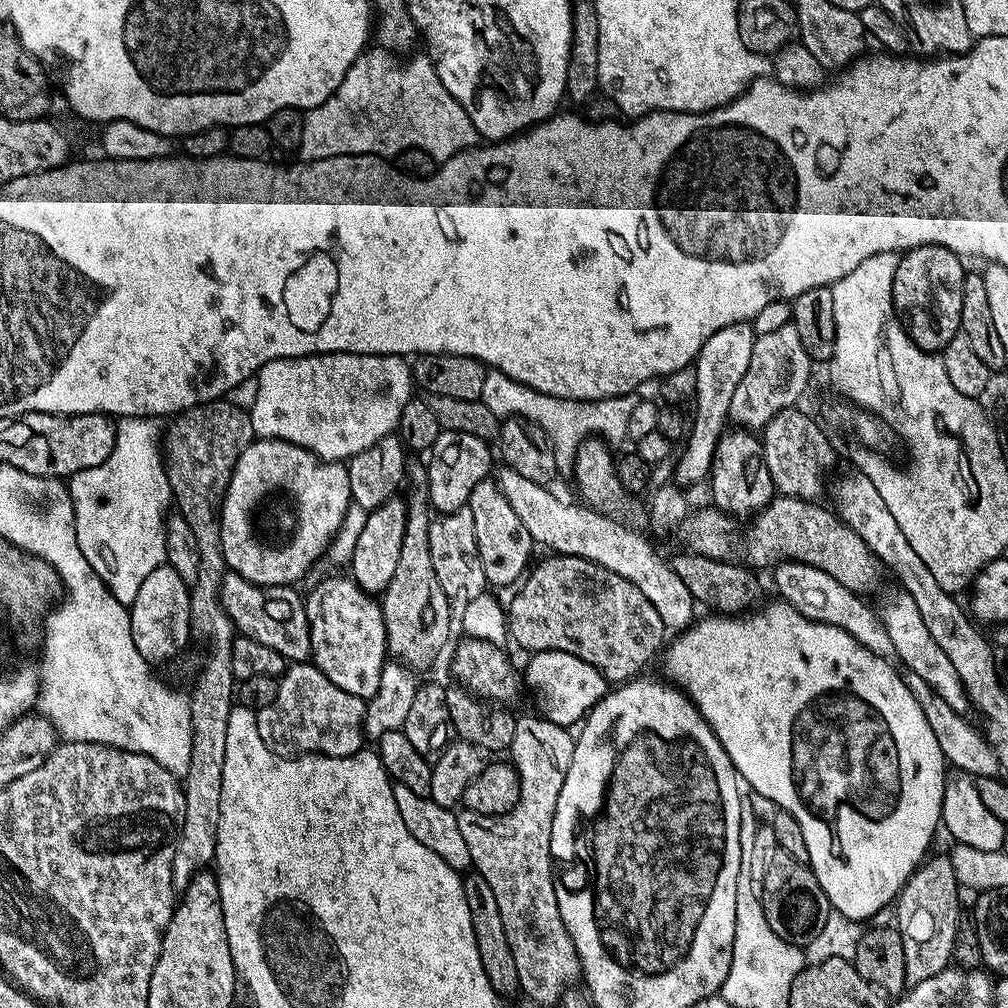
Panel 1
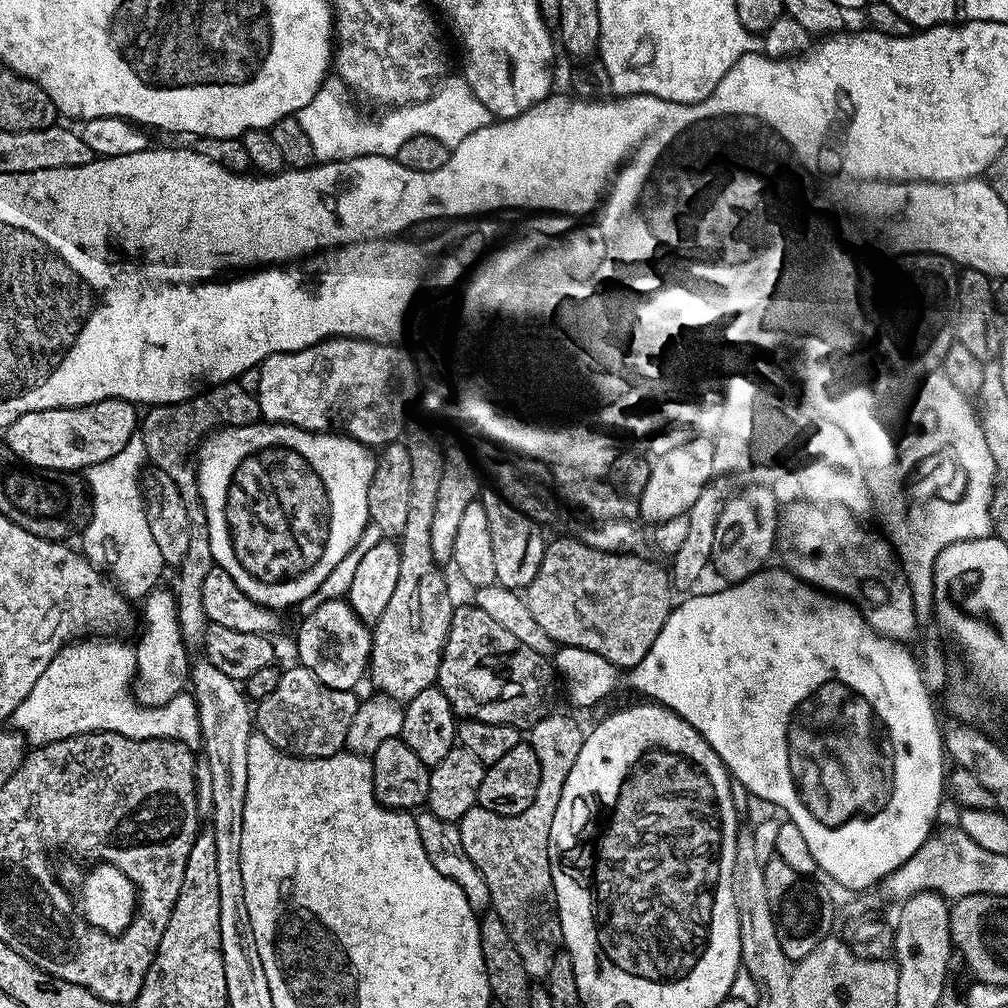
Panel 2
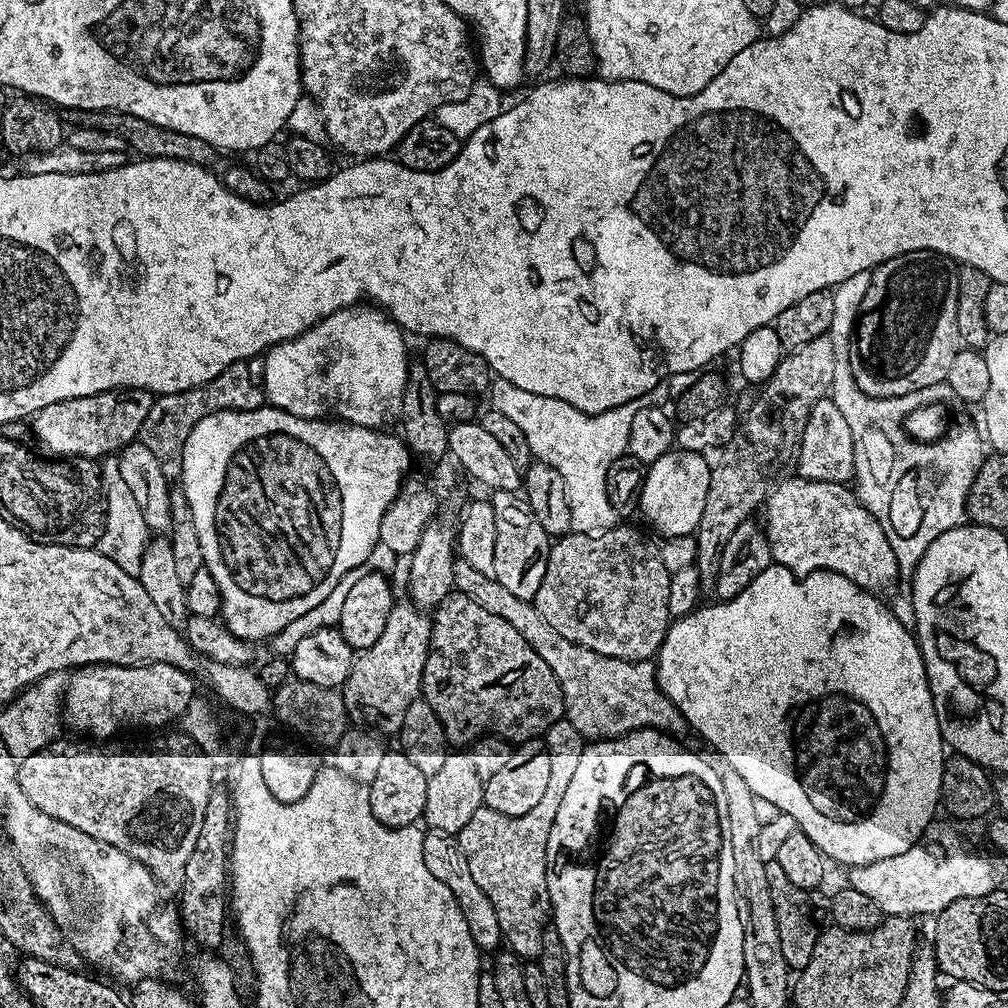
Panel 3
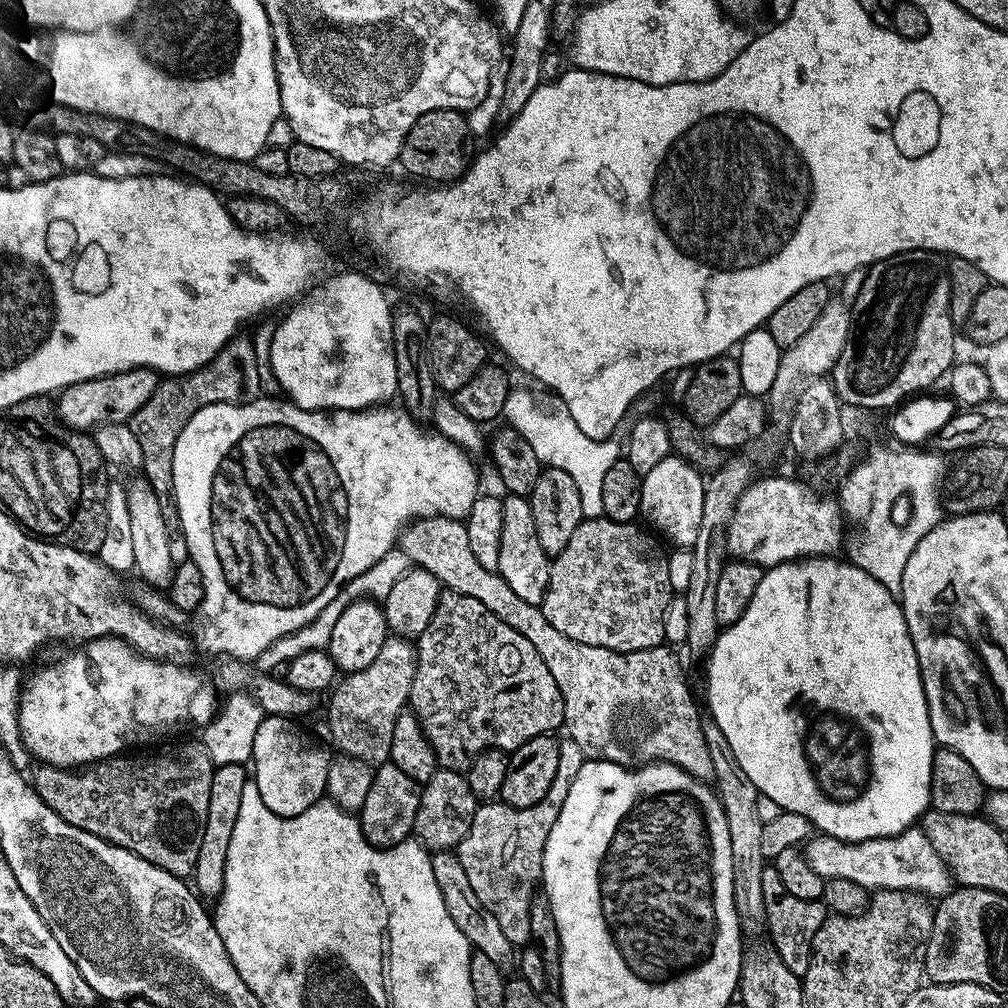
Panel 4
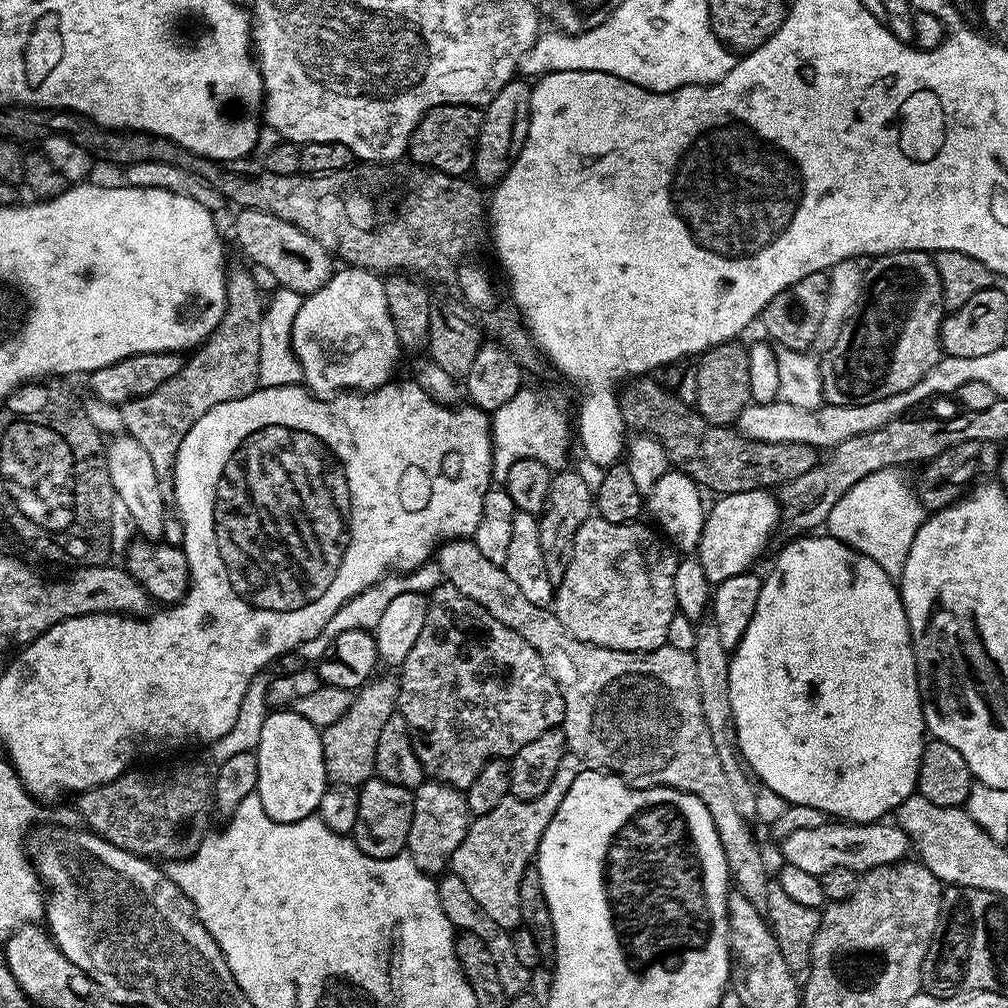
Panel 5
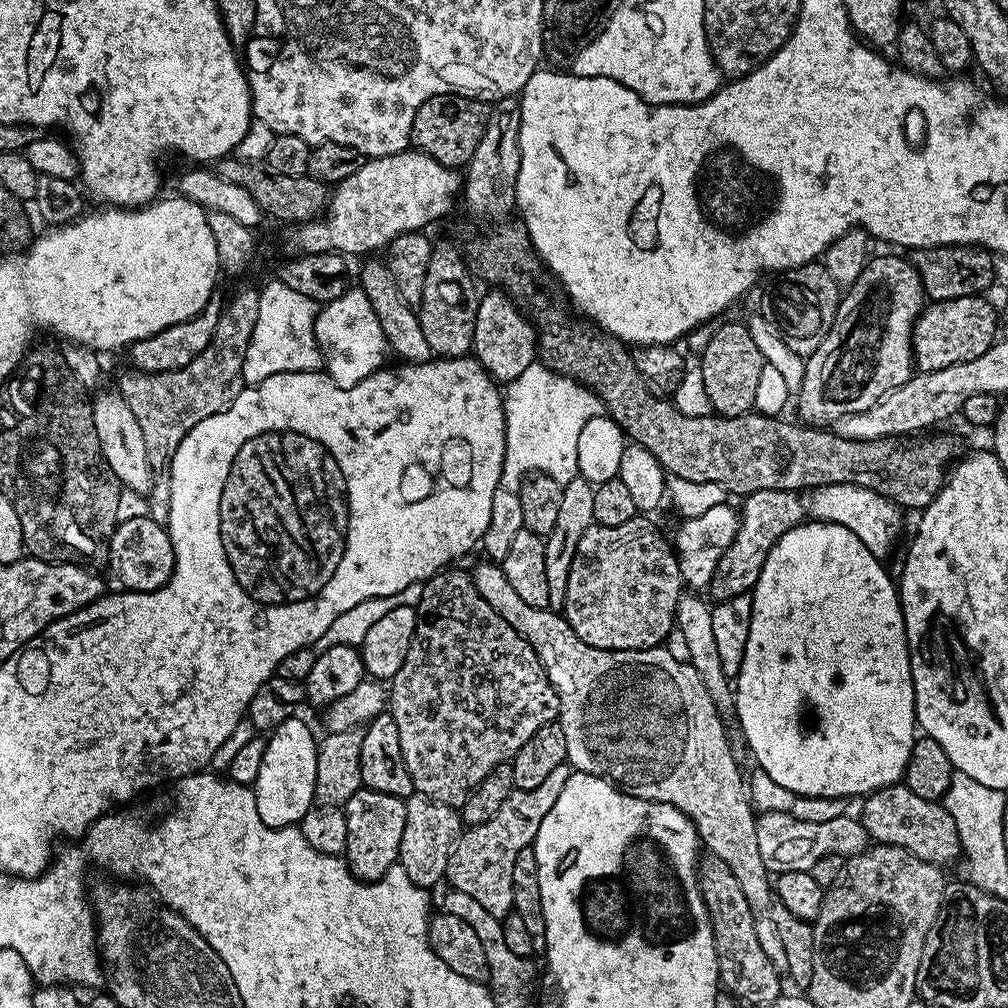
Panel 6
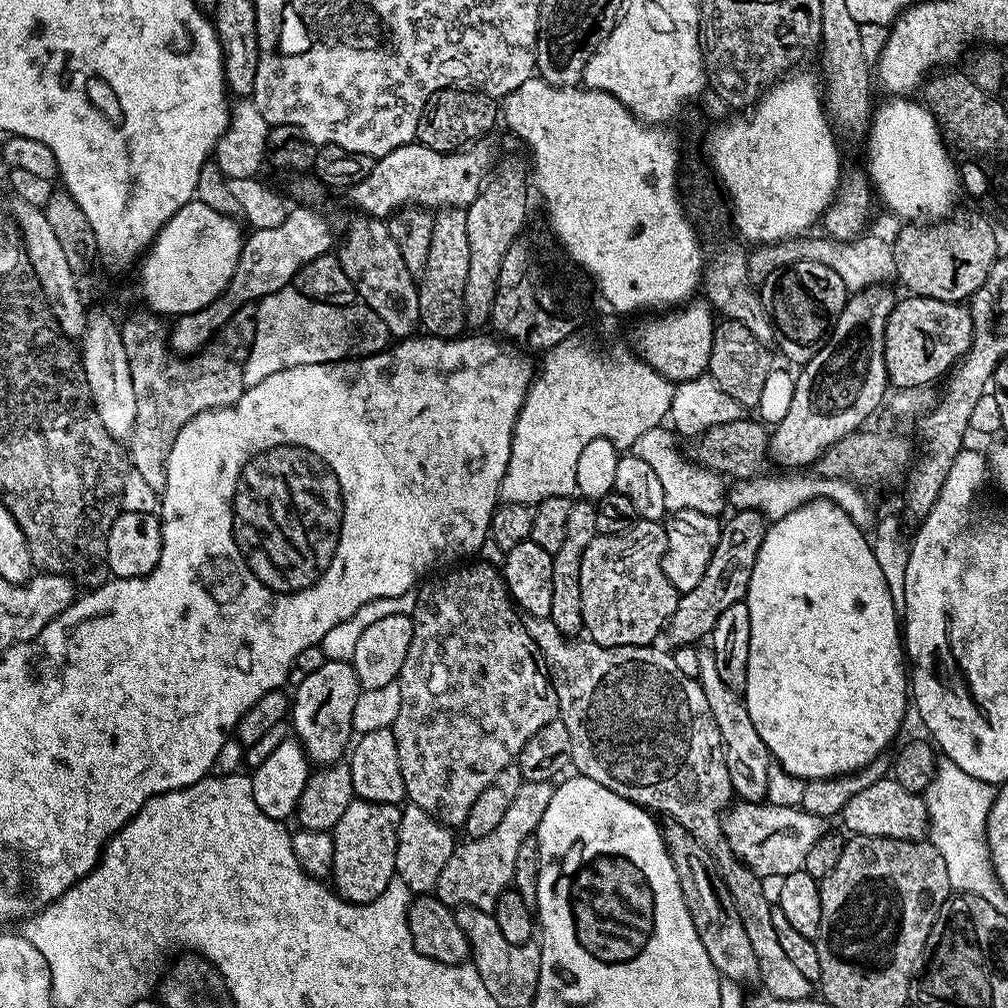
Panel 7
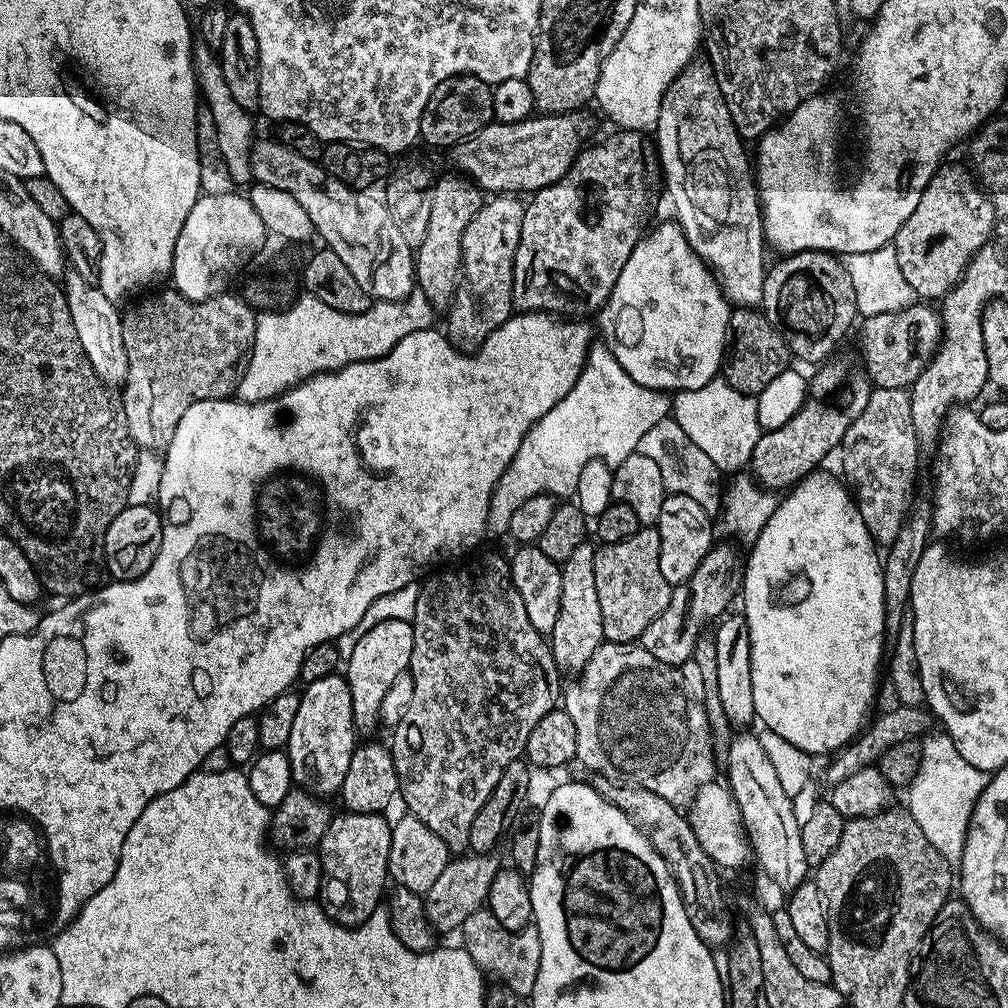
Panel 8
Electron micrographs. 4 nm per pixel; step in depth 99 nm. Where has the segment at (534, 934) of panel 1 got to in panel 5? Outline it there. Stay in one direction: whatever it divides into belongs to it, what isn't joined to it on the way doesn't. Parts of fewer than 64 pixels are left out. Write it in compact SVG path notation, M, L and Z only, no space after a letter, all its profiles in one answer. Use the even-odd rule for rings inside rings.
M565 751L562 762L558 762L554 782L546 786L546 794L533 800L509 798L494 806L490 814L475 817L469 823L466 838L462 838L462 846L454 850L451 871L466 882L470 898L474 898L500 928L515 930L521 927L518 886L522 886L522 874L533 863L546 826L550 826L558 806L562 806L562 798L566 798L566 790L574 786L574 778L578 778L581 770L579 758Z

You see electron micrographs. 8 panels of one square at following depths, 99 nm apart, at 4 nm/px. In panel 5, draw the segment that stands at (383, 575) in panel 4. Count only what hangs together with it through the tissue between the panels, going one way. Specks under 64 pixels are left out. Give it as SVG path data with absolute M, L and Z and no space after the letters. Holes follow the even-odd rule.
M434 562L423 564L422 567L416 568L412 572L389 574L381 578L374 586L362 590L362 594L346 601L338 610L338 614L334 614L334 618L330 618L330 622L326 622L326 626L313 640L301 642L298 649L301 661L319 661L321 654L330 646L330 642L334 642L334 638L338 638L338 634L346 634L346 630L374 630L378 626L378 618L382 618L386 606L390 606L390 602L394 602L394 598L398 598L398 594L406 594L407 592L432 594L444 583L442 570Z

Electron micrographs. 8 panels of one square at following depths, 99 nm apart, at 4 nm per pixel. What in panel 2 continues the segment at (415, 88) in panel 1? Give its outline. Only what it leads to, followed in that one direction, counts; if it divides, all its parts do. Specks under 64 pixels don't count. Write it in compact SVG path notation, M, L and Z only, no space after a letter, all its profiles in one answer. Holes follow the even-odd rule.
M328 78L318 94L314 94L314 98L302 106L295 118L306 133L306 138L310 138L310 146L314 146L314 154L320 162L363 156L395 157L398 146L402 146L406 138L415 136L438 138L438 142L451 150L458 146L458 142L462 142L462 138L466 138L466 134L474 134L474 130L482 130L482 126L493 123L494 117L490 110L486 110L486 106L482 106L482 102L478 102L465 80L447 80L424 100L389 107L381 111L384 113L380 117L376 117L363 116L352 105L353 97L342 81Z

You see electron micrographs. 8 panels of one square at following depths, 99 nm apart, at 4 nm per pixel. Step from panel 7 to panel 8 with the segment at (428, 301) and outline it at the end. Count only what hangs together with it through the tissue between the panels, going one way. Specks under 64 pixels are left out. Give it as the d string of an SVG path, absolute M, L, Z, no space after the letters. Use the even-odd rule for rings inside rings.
M444 176L435 181L430 198L430 226L426 230L426 238L422 238L422 246L414 249L416 266L415 287L430 302L434 310L447 310L452 307L452 299L456 297L456 287L460 281L460 263L462 262L462 234L466 234L466 226L478 214L484 205L486 196L467 176Z

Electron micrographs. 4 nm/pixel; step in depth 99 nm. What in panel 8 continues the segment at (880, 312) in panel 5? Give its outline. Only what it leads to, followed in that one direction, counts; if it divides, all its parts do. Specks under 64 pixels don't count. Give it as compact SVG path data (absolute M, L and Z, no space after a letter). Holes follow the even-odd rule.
M829 359L815 369L816 377L808 380L804 404L792 415L790 422L771 430L761 431L752 451L750 475L757 484L768 490L791 489L817 471L828 455L835 453L844 440L846 430L866 410L874 387L868 371L859 359Z

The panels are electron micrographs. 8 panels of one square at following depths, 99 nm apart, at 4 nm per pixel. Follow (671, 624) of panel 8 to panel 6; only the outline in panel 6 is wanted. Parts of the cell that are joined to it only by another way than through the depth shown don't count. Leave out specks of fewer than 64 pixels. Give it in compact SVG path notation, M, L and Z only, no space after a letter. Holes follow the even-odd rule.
M758 490L743 497L744 512L742 508L740 531L726 554L722 554L718 570L714 570L714 578L706 589L707 595L713 596L713 601L729 600L751 593L762 574L762 566L766 566L770 550L776 545L776 540L782 538L782 534L786 534L794 526L805 523L806 504L800 499L797 493L786 490Z

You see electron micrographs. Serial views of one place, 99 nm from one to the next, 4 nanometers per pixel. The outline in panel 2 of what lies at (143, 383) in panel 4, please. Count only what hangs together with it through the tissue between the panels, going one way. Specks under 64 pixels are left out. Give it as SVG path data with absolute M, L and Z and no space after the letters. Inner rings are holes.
M99 400L77 408L47 408L27 412L3 429L8 448L32 468L53 468L57 474L79 473L106 458L114 458L138 432L138 408L128 400Z

